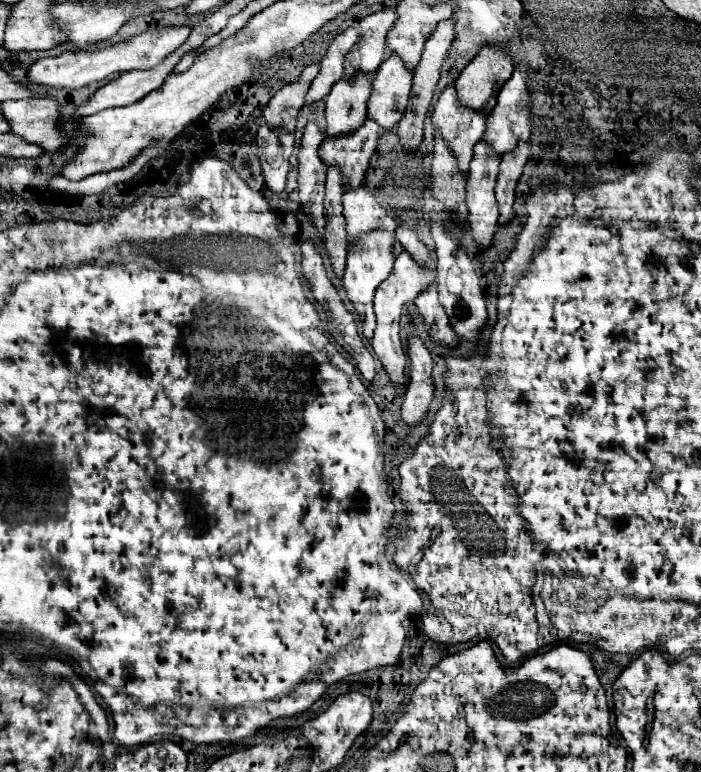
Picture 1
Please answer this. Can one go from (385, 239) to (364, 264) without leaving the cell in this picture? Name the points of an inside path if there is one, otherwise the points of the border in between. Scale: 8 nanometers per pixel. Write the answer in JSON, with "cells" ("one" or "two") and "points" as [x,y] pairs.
{"cells":"one","points":[[381,261]]}

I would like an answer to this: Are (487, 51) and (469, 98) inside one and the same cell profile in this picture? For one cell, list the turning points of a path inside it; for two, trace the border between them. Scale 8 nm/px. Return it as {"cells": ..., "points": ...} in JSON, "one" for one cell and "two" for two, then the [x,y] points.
{"cells":"one","points":[[479,75]]}

